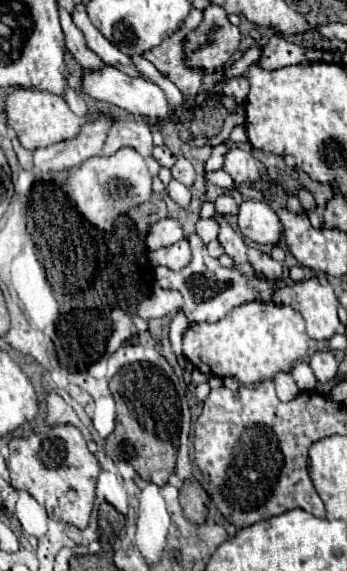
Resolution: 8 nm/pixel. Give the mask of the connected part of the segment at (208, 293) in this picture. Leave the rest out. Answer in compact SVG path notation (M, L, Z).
M196 233L188 235L188 243L192 247L192 261L184 269L172 271L172 269L164 269L164 267L155 267L153 272L154 287L174 288L182 293L182 297L184 297L182 311L186 313L188 321L214 323L222 315L226 315L230 309L234 309L242 303L254 301L254 289L250 289L250 283L246 281L246 277L242 277L242 273L238 273L238 269L222 267L216 259L212 259L208 255L206 245L202 243L202 239Z

